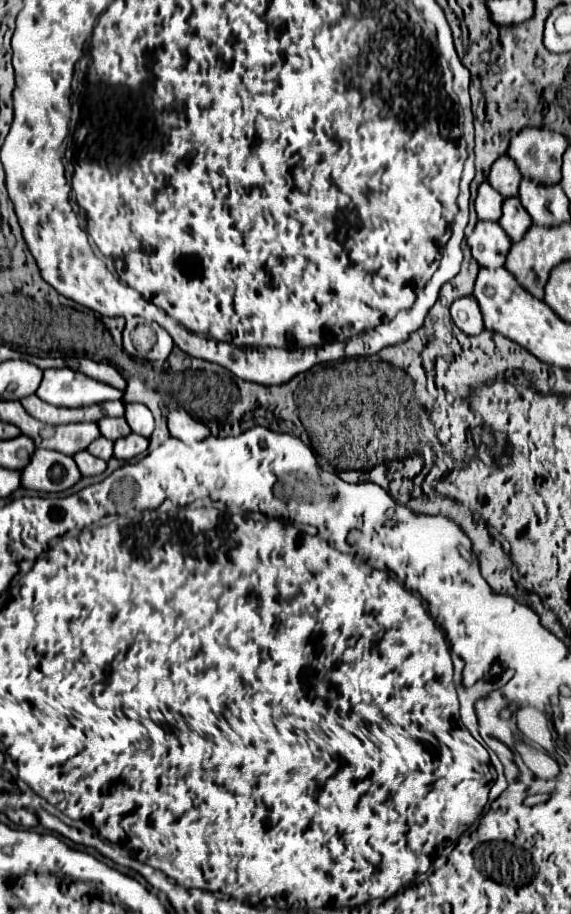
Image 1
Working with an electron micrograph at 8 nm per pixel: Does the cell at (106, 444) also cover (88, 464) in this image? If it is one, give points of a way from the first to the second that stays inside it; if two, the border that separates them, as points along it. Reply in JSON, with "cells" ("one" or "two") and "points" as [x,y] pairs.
{"cells":"two","points":[[87,450],[92,455],[94,455],[94,457],[103,459],[107,462]]}

